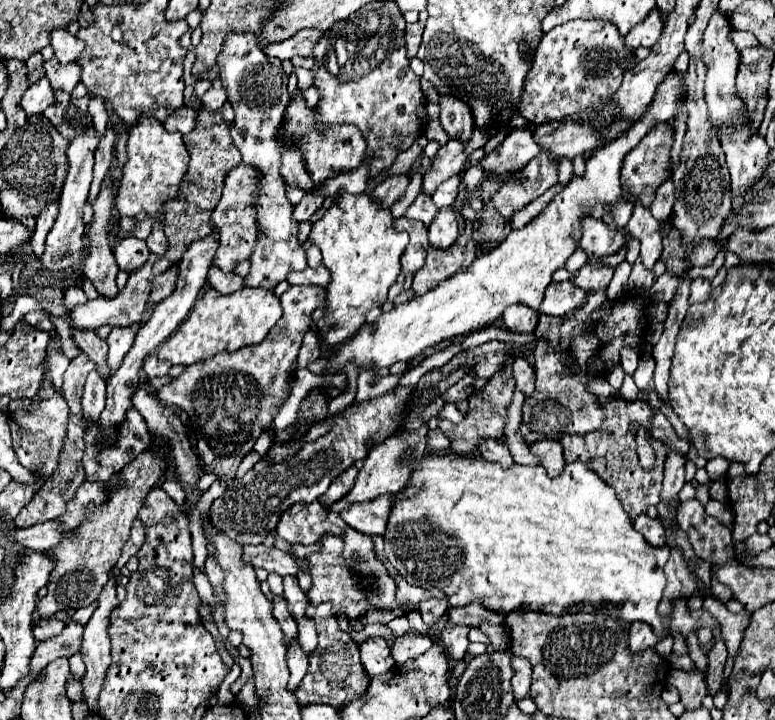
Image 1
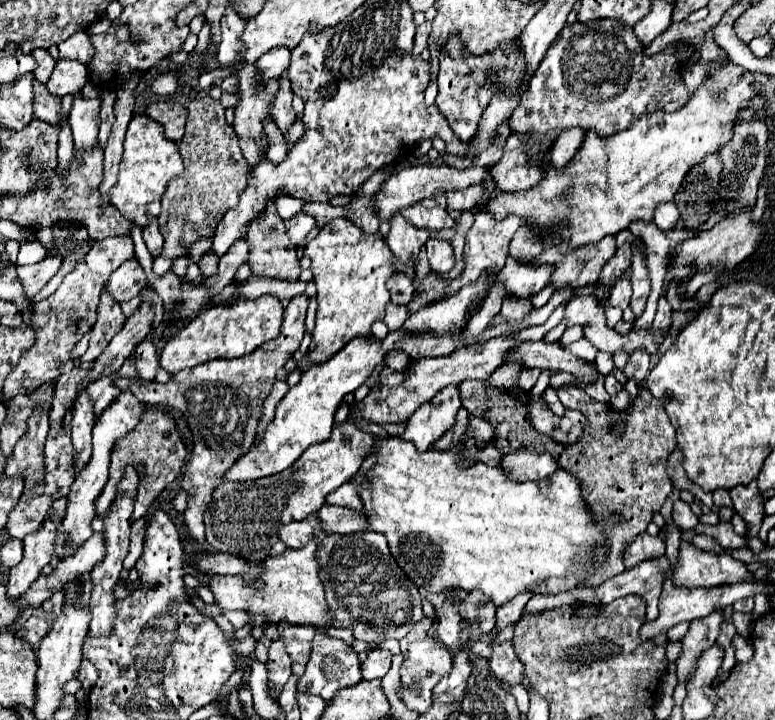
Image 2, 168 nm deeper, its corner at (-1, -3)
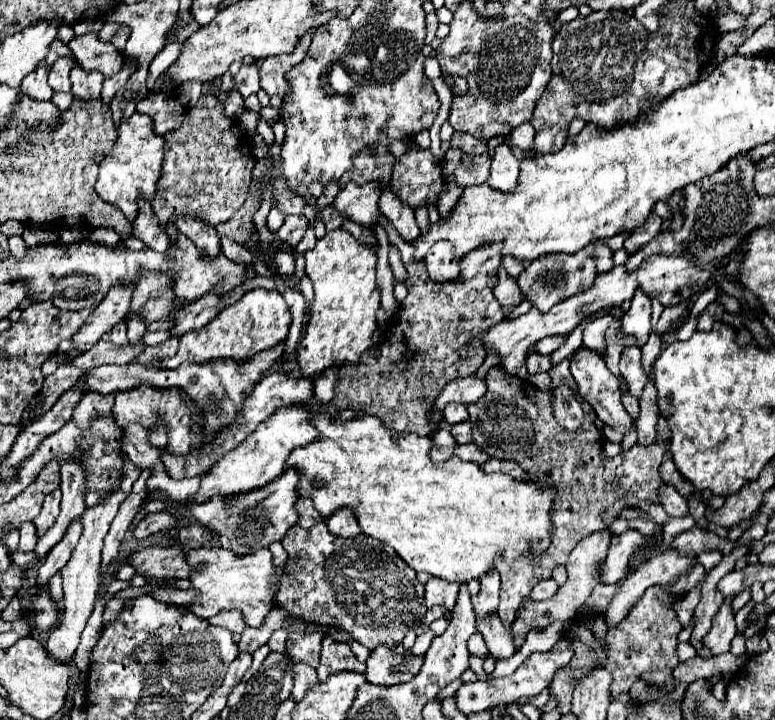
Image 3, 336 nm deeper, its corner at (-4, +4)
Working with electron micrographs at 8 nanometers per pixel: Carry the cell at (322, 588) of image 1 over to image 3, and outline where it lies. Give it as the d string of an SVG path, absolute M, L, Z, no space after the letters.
M202 547L188 551L186 561L190 561L190 565L204 565L204 569L194 571L188 577L190 587L196 589L200 595L190 605L184 605L186 613L194 613L200 619L210 619L222 611L238 611L242 613L246 625L250 627L262 625L264 617L274 605L272 595L276 595L276 589L270 581L274 563L272 553L268 549L260 549L256 553L238 557L222 547Z

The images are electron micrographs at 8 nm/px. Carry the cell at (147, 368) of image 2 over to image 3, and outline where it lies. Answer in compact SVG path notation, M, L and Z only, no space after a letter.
M98 341L94 345L94 349L76 357L72 363L78 365L82 371L90 371L98 365L126 365L126 363L132 363L142 349L144 349L144 343L138 343L136 347L132 347L132 345L116 347L106 341Z

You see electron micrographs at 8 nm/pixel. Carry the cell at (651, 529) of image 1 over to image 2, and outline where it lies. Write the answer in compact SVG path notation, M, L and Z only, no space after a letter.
M643 532L635 536L635 540L625 548L625 568L633 568L635 564L649 560L649 558L659 558L665 554L665 542L661 536L651 536L649 532Z

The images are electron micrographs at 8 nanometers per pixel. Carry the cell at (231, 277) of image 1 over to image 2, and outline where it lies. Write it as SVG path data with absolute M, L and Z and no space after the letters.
M207 252L207 254L201 258L199 268L201 268L201 272L203 272L203 278L215 276L215 272L217 272L217 264L215 264L215 256L213 256L213 252Z

